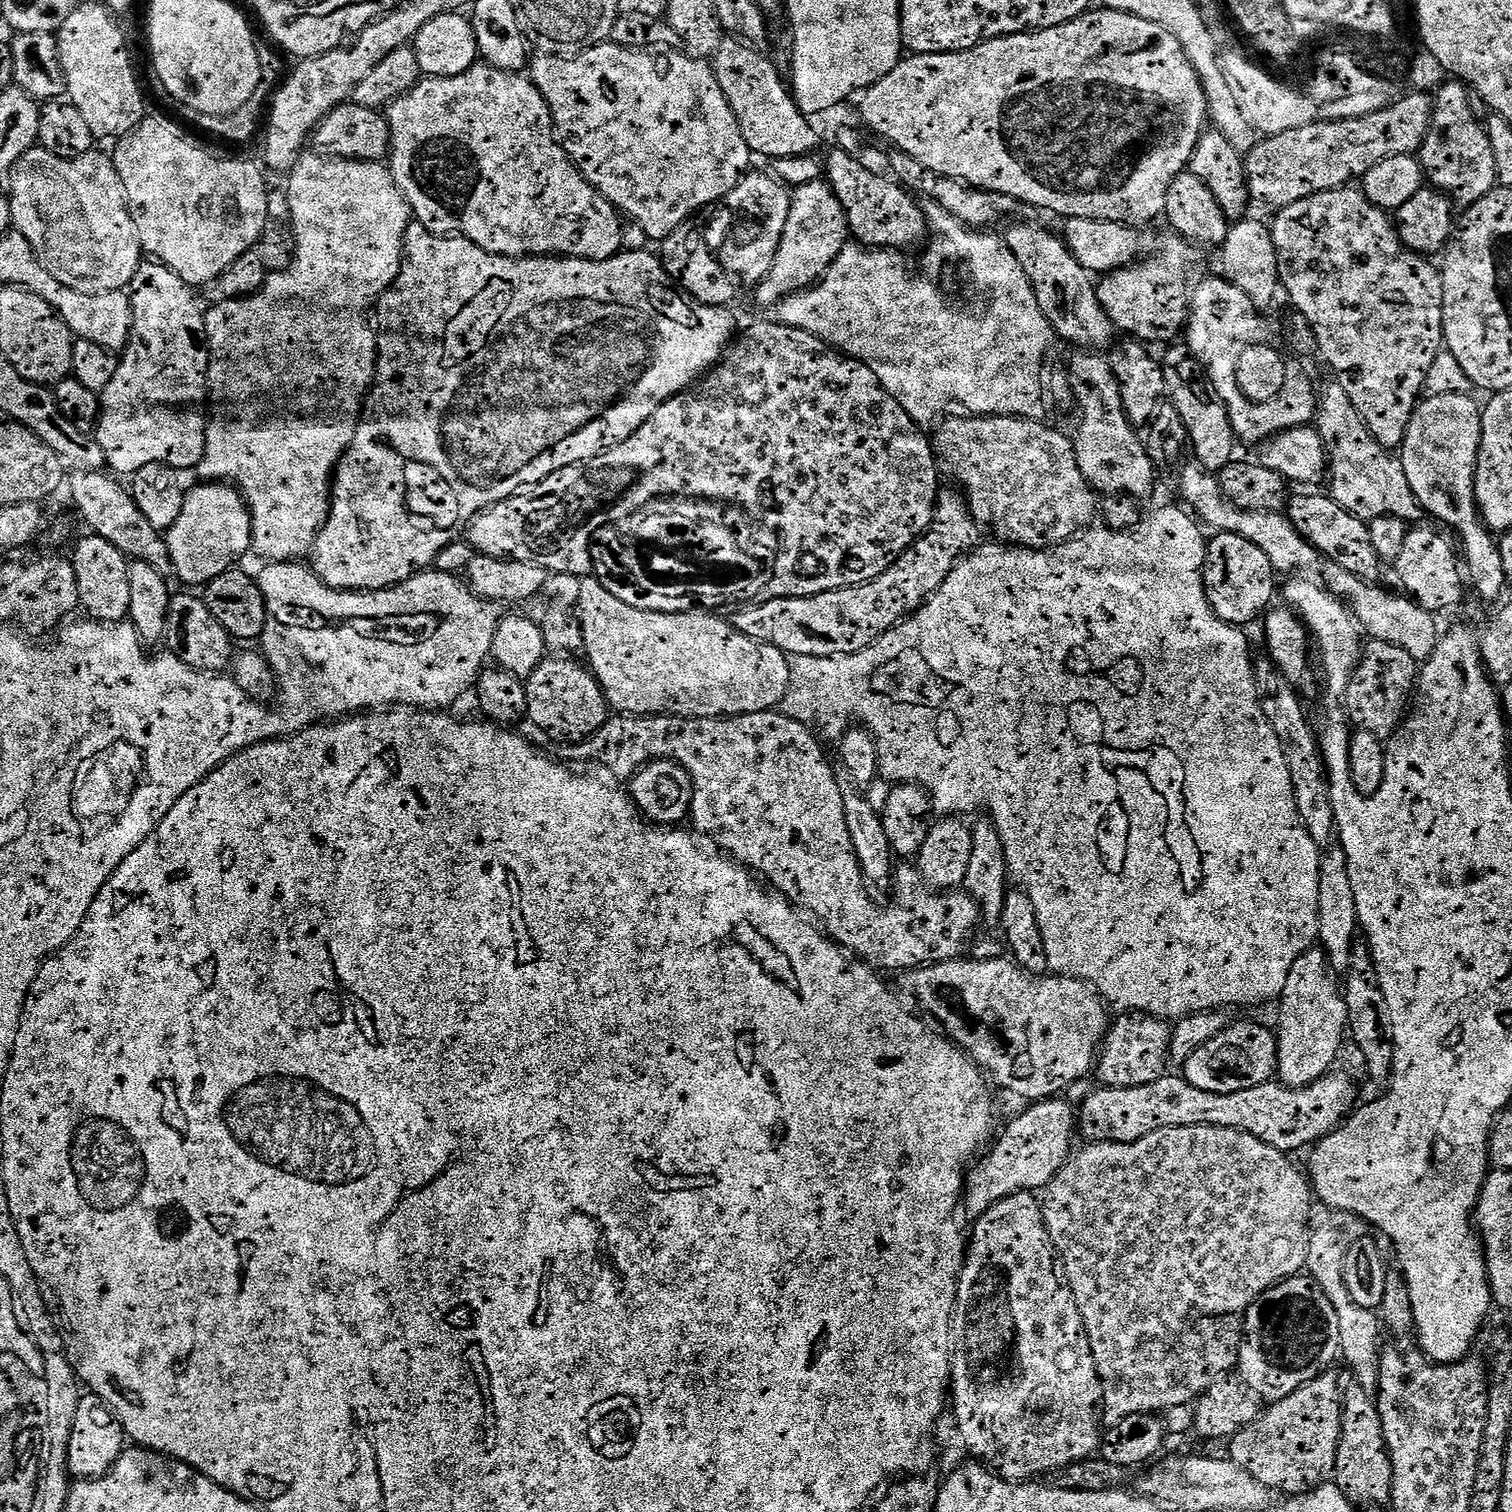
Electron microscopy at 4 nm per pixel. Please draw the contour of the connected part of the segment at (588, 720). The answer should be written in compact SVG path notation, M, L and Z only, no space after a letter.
M550 656L526 678L529 721L550 739L566 744L580 744L591 739L610 715L608 700L601 684L583 663L564 656Z

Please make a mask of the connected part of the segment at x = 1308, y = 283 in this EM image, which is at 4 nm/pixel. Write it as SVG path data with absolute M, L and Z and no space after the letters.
M1356 186L1332 188L1322 194L1314 194L1310 198L1302 198L1290 206L1279 209L1275 213L1276 221L1271 221L1270 227L1273 236L1274 249L1277 251L1278 270L1280 271L1279 283L1283 291L1288 291L1292 304L1297 308L1299 315L1308 323L1314 337L1315 347L1320 347L1322 355L1328 359L1330 367L1336 371L1335 379L1346 390L1350 402L1354 402L1354 410L1364 420L1364 425L1374 434L1374 438L1383 448L1396 450L1401 447L1406 438L1407 426L1410 425L1411 416L1415 412L1416 405L1425 391L1424 383L1430 373L1434 360L1445 347L1444 319L1442 318L1442 306L1444 305L1444 291L1442 290L1441 269L1431 264L1427 255L1411 252L1400 240L1396 233L1396 225L1393 217L1385 209L1374 206Z

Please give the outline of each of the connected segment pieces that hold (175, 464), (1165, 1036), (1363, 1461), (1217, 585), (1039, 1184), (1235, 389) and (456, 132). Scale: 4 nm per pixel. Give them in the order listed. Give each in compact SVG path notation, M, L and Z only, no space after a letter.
M159 262L141 263L131 282L132 337L120 356L114 382L99 393L100 418L94 425L94 439L102 446L107 467L121 477L131 477L132 473L142 470L142 466L151 464L168 464L177 470L192 470L204 457L210 419L206 407L210 400L208 342L204 334L205 309L200 308L192 292L195 292L193 285L182 282L174 270Z
M1149 1012L1120 1014L1117 1020L1115 1017L1111 1021L1108 1035L1104 1038L1094 1065L1095 1075L1100 1075L1099 1083L1106 1088L1133 1088L1134 1086L1146 1086L1150 1082L1163 1078L1170 1068L1172 1030L1173 1025L1169 1021L1151 1016Z
M1349 1381L1343 1389L1343 1420L1340 1431L1334 1482L1350 1504L1354 1506L1378 1506L1391 1501L1393 1466L1385 1446L1381 1416L1376 1401L1358 1385Z
M1229 532L1215 533L1209 539L1203 578L1211 608L1227 624L1248 626L1256 618L1258 620L1273 603L1275 568L1266 554L1246 538Z
M1064 1098L1041 1100L1025 1108L1028 1109L1009 1122L1008 1129L999 1133L995 1143L967 1173L965 1201L984 1200L988 1204L997 1204L1002 1198L1010 1198L1019 1192L1035 1193L1047 1188L1068 1163L1074 1152L1072 1139L1078 1136L1077 1109L1071 1108Z
M1223 278L1204 280L1190 292L1186 347L1207 372L1212 389L1230 414L1232 429L1241 445L1260 446L1280 432L1311 425L1318 411L1318 388L1312 385L1310 377L1295 370L1289 371L1281 392L1270 401L1250 401L1239 389L1236 377L1239 358L1248 347L1269 343L1276 332L1263 314L1247 294Z
M478 62L466 74L458 74L450 78L429 76L421 79L404 96L399 96L386 109L388 125L392 130L392 147L390 149L390 171L394 182L400 188L400 195L408 201L409 209L415 219L426 230L435 236L459 234L465 240L474 242L482 250L492 252L496 256L562 256L574 260L609 260L617 256L625 247L624 228L620 225L621 213L592 183L576 168L575 162L560 143L552 122L552 111L544 100L544 95L536 89L527 75L518 72L507 72L494 68L490 64Z

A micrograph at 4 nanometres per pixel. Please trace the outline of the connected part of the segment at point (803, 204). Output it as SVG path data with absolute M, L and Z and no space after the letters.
M827 179L806 182L792 193L790 218L786 218L786 230L774 258L774 266L763 282L755 285L756 300L760 304L774 306L791 292L807 290L819 281L834 258L849 243L848 219L842 210L842 202L828 185Z

